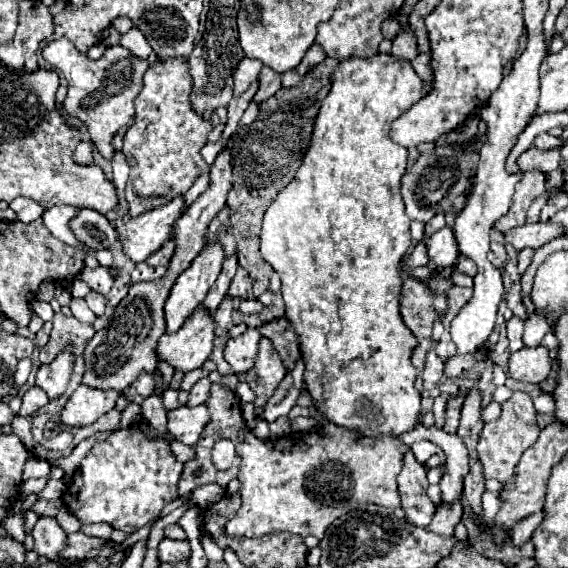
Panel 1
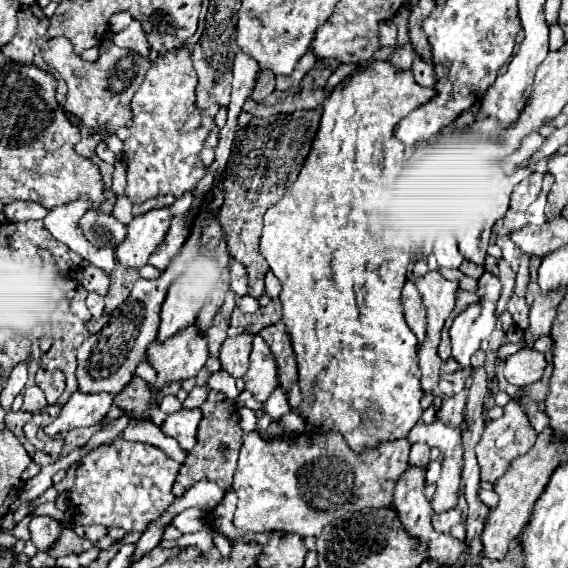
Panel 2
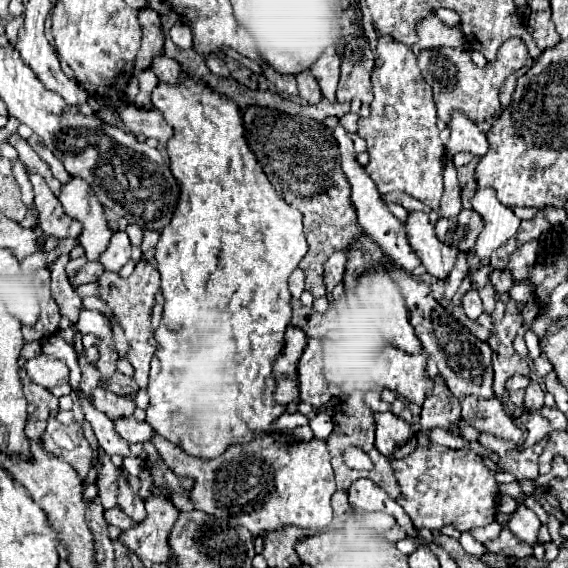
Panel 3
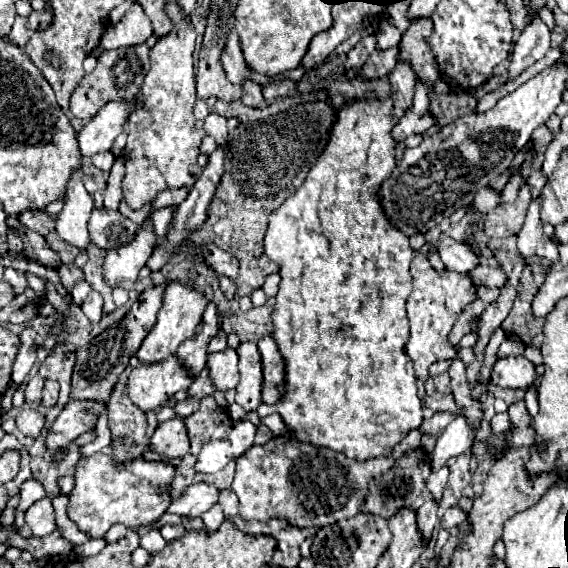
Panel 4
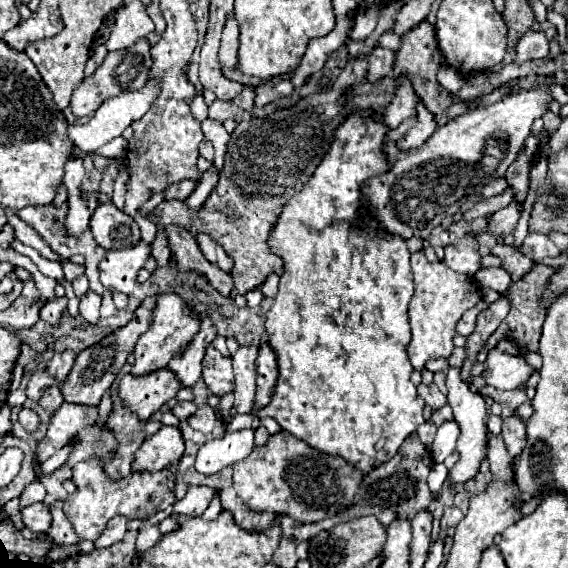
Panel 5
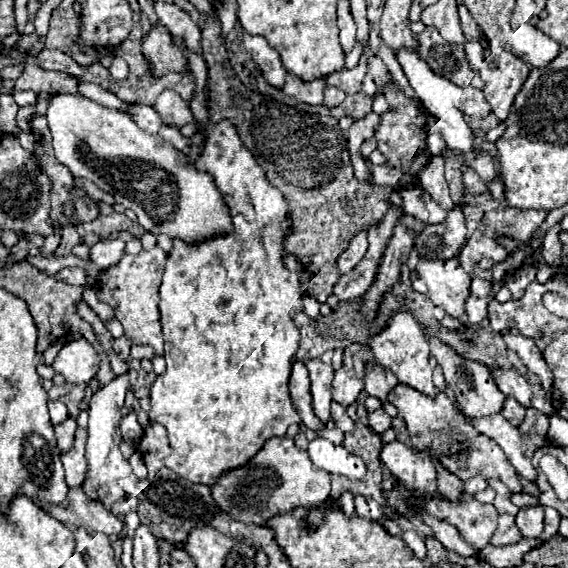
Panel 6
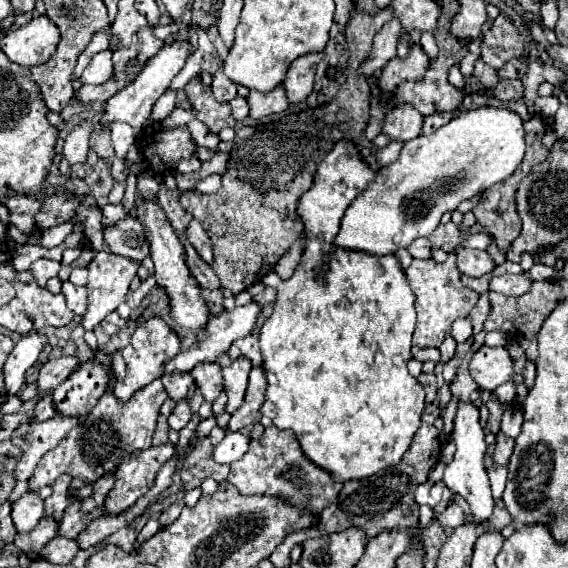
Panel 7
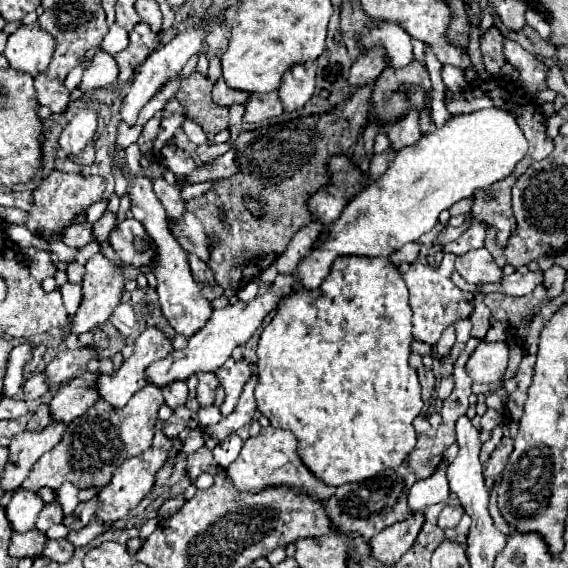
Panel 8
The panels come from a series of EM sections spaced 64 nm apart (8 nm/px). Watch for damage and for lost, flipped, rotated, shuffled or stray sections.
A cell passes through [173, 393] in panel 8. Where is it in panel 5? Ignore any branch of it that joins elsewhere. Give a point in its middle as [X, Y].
[188, 364]

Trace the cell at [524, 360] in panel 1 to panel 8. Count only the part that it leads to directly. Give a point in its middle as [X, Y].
[489, 364]

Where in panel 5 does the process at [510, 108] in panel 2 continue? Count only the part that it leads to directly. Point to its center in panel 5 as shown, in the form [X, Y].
[534, 46]

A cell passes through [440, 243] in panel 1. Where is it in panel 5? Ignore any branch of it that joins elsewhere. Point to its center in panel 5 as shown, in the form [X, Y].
[463, 259]

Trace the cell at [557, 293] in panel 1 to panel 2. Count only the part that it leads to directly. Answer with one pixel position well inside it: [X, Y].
[563, 268]

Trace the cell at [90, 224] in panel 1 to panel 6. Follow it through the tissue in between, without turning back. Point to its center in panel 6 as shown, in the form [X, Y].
[440, 241]

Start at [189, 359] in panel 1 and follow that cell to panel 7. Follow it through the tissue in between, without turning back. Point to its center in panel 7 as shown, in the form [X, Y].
[94, 449]

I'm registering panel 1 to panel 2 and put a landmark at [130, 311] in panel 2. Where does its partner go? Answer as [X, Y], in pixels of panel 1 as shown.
[130, 311]

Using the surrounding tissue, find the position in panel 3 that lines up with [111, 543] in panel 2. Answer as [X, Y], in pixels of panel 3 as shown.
[456, 543]

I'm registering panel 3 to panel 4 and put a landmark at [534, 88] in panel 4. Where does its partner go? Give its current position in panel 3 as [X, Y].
[33, 88]

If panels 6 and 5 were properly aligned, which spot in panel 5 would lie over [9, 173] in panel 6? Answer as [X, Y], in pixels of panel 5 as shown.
[565, 180]

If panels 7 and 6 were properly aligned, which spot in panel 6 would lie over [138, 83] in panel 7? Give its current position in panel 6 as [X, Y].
[436, 76]

